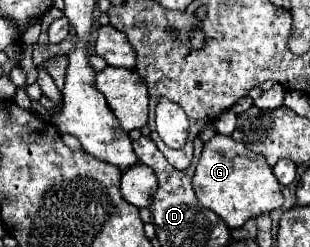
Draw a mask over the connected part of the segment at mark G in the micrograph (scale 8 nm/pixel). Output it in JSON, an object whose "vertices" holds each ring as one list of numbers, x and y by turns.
{"vertices":[[216,134,204,144,192,182,198,202,216,212,230,228,240,228,248,218,280,208,284,202,280,184,264,156,250,152,244,144,238,144,230,136,222,134]]}

